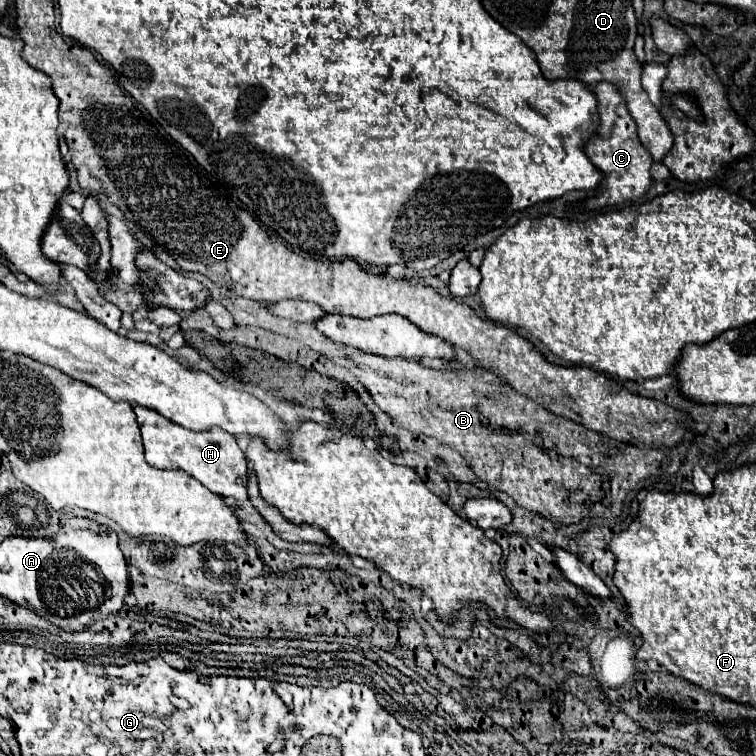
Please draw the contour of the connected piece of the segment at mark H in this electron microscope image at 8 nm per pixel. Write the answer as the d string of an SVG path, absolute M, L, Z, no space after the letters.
M136 407L134 409L138 417L138 425L142 431L146 461L156 469L180 469L198 479L204 487L210 491L232 497L238 501L246 501L246 471L248 461L240 447L236 445L234 435L226 433L224 429L210 429L210 431L190 431L174 421L168 421L166 417L160 417L160 413L152 413L152 409Z

